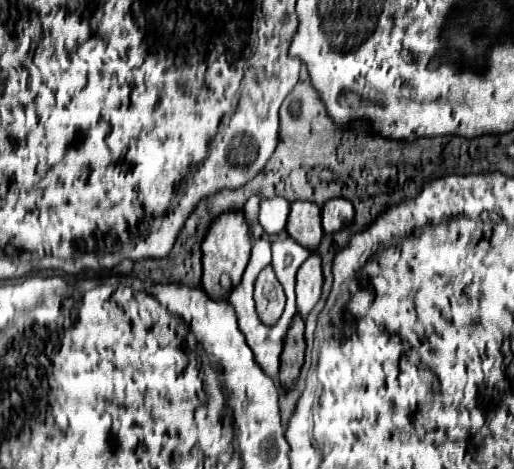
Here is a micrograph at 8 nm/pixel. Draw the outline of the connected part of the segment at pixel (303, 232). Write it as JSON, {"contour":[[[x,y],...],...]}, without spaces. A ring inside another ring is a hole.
{"contour":[[[307,201],[291,203],[287,231],[299,245],[303,245],[309,251],[315,251],[325,235],[319,213],[321,209],[315,203],[307,203]]]}

